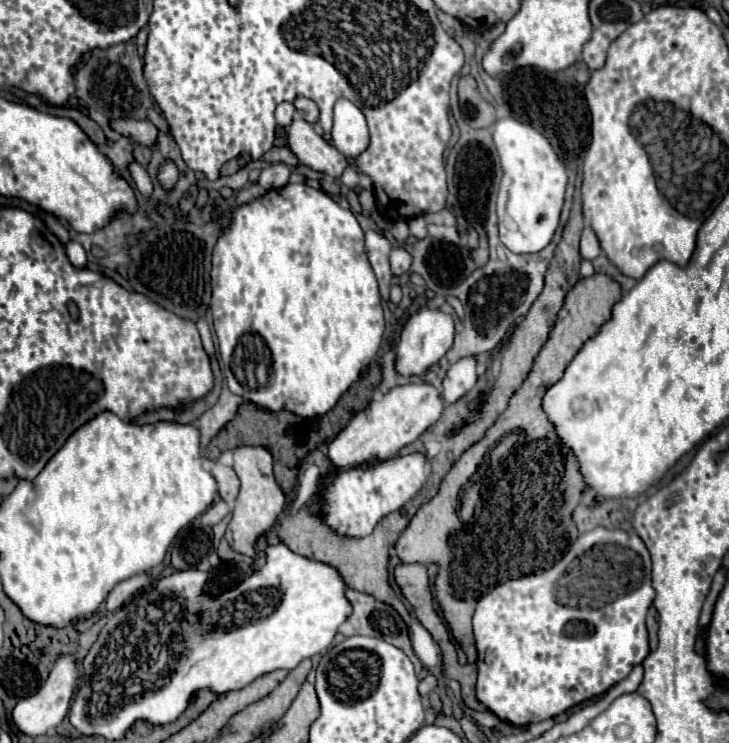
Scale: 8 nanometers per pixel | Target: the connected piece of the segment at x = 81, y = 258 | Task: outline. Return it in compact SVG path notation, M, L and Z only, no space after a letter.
M69 241L69 243L65 245L65 249L67 249L69 261L71 261L75 267L85 267L87 255L85 255L85 249L83 249L77 241Z

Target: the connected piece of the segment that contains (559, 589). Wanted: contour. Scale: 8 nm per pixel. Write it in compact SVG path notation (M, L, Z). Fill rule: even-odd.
M599 527L579 535L569 553L555 567L501 583L477 603L473 615L473 633L477 641L477 699L501 721L531 725L603 695L649 655L645 615L653 599L651 557L637 533ZM609 551L611 555L617 553L617 557L607 559L605 555Z

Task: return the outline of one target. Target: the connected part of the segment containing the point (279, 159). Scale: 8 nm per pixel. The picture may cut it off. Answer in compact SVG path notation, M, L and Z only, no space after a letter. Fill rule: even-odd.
M271 147L267 153L265 153L265 157L263 157L265 161L269 161L269 163L287 163L287 165L299 165L299 161L297 161L297 157L293 157L293 153L287 149L287 147Z

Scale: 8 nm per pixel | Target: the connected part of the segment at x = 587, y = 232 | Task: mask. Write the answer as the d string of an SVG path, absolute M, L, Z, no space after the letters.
M585 225L583 233L581 233L579 253L581 253L581 259L587 259L587 261L593 261L593 259L601 253L599 241L597 241L597 237L595 237L595 233L591 231L591 227L589 227L589 225Z

